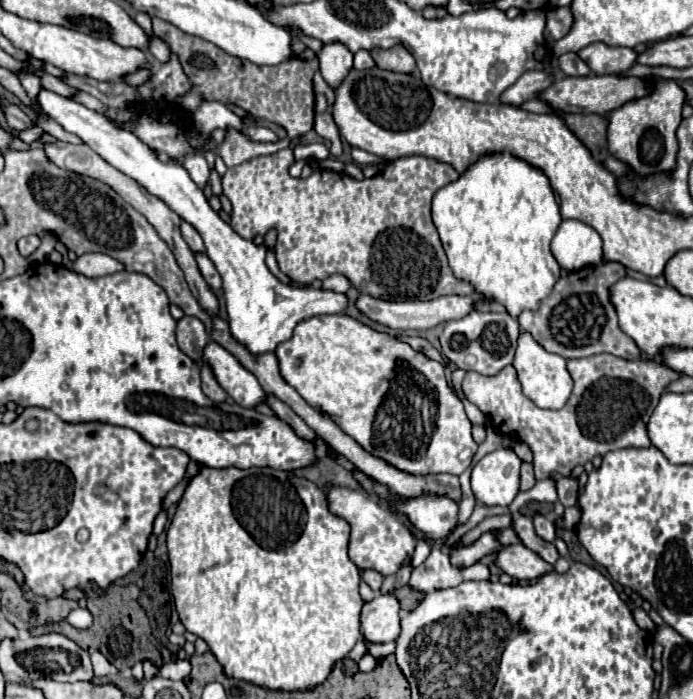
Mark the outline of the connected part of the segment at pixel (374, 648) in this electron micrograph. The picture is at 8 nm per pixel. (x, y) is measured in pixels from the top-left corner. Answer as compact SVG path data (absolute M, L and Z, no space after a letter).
M364 640L364 642L368 646L368 654L372 654L374 658L386 658L388 654L394 652L394 644L392 642L390 644L374 644L374 642L368 642L368 640Z

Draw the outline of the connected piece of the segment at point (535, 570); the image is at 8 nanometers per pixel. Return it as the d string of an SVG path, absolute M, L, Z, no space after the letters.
M522 544L504 546L496 554L496 566L502 568L506 574L514 576L516 580L534 580L552 570L548 562L544 562L538 554Z

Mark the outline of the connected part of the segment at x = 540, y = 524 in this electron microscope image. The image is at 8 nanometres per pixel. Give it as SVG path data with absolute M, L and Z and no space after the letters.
M542 514L534 516L534 528L536 528L536 534L538 534L540 538L544 538L544 540L548 540L548 542L554 542L554 538L556 538L556 528L554 528L554 524L552 524L550 518L546 518L546 516L542 516Z

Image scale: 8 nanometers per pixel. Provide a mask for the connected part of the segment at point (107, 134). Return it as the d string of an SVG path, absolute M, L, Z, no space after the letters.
M50 90L40 92L40 108L46 116L56 120L66 132L82 138L96 154L100 154L110 166L120 170L122 174L136 180L142 188L146 188L152 196L160 198L170 206L180 218L190 222L204 240L206 254L214 262L216 270L224 280L224 298L228 310L228 324L232 338L248 348L250 354L268 354L278 348L284 340L292 338L294 326L300 320L320 314L338 314L348 308L350 300L342 292L322 290L322 288L294 288L282 284L266 266L266 246L256 246L252 240L236 234L208 204L202 188L190 178L188 170L178 164L176 158L166 162L160 160L158 150L144 144L134 132L120 128L104 114L98 114L84 104L78 104L70 98L62 98Z

